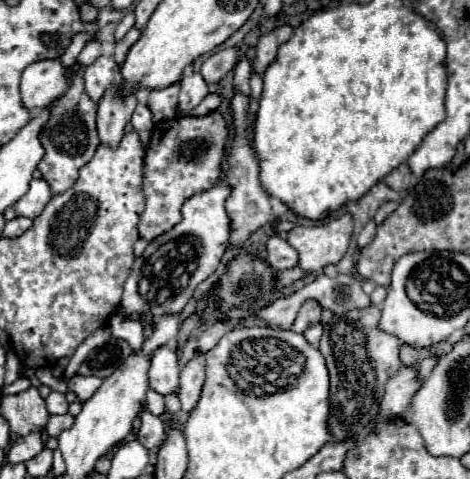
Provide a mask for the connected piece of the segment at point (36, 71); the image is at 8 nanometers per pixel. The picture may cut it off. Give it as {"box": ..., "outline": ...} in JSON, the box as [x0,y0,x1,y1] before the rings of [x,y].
{"box":[22,60,66,108],"outline":[[[40,60],[22,74],[22,100],[26,108],[48,108],[66,90],[66,66],[60,60]]]}

